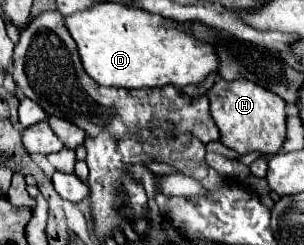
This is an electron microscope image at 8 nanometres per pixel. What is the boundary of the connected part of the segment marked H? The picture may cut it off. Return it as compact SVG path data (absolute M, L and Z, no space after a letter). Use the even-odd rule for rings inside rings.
M221 77L215 79L207 97L225 147L237 153L257 151L261 155L275 155L281 151L285 141L285 101L281 101L281 97L253 81L225 81Z

